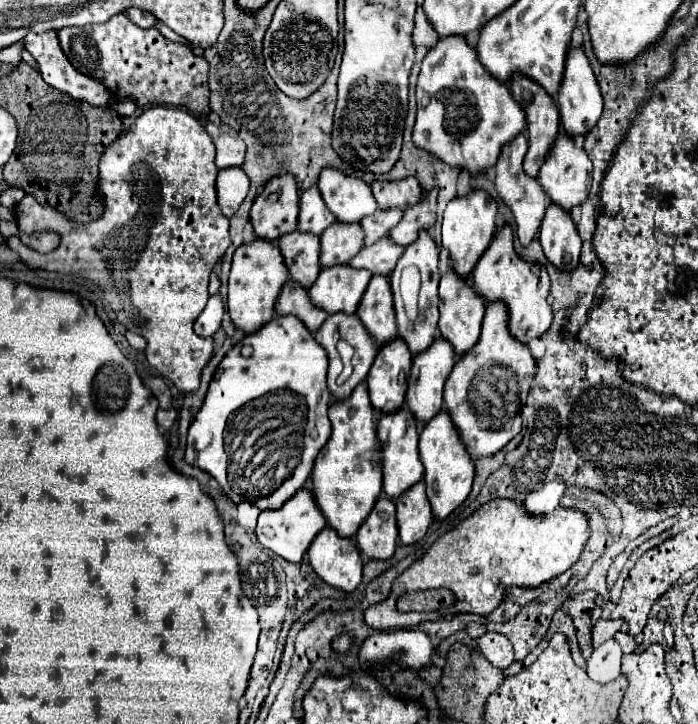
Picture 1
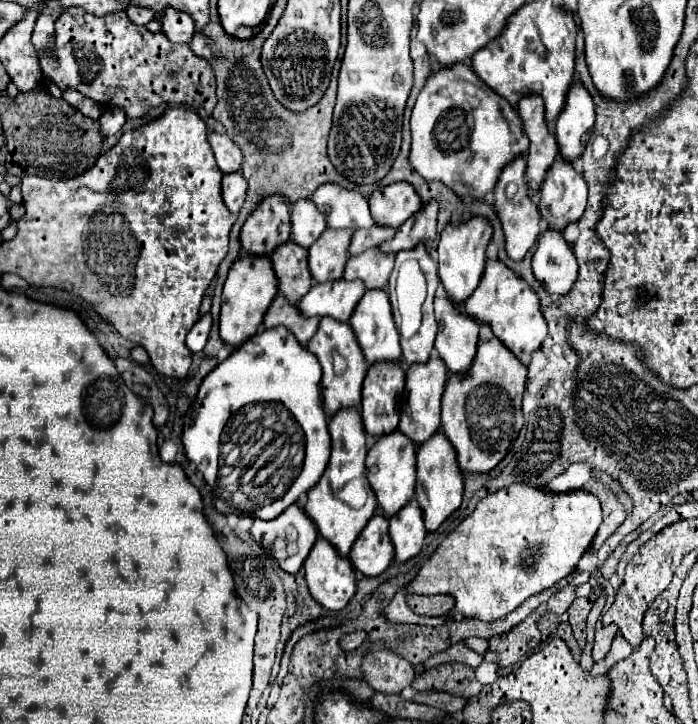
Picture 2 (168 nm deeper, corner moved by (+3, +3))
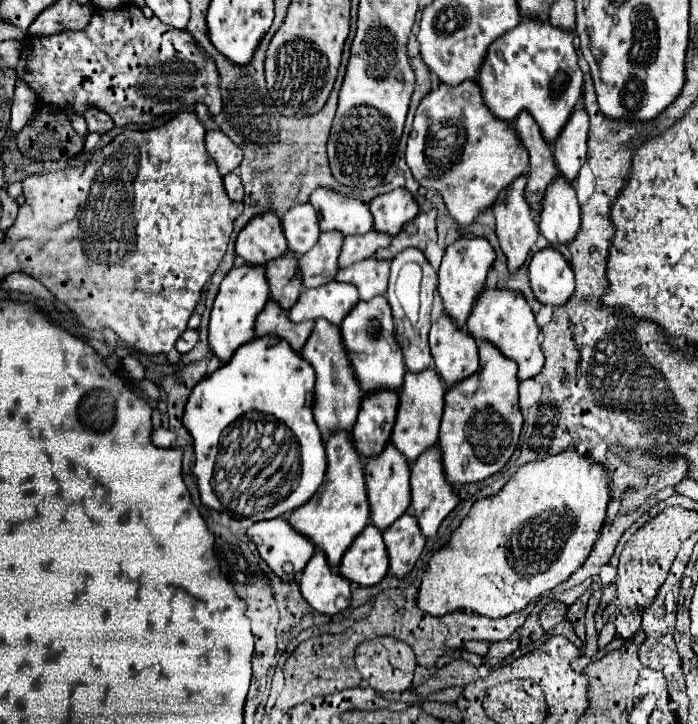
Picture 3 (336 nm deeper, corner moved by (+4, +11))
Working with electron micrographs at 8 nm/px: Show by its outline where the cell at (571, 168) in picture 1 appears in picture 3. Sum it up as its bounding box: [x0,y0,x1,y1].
[539,176,581,248]

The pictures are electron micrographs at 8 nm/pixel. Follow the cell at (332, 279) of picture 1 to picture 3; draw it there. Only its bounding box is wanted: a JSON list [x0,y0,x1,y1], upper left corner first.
[287,280,359,324]

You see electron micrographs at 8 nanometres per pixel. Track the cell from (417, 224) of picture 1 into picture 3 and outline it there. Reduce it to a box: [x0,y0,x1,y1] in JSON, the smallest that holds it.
[375,208,437,260]

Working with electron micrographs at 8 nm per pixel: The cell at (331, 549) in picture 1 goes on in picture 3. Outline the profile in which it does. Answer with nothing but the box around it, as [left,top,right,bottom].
[299,550,351,614]

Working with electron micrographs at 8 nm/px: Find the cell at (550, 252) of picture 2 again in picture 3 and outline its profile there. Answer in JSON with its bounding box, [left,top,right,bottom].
[529,246,575,306]

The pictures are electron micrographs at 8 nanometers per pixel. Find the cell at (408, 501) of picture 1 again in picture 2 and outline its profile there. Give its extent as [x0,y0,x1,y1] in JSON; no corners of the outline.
[388,500,426,562]

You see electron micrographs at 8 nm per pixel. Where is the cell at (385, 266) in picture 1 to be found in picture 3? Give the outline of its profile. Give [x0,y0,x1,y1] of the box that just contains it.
[335,258,389,300]

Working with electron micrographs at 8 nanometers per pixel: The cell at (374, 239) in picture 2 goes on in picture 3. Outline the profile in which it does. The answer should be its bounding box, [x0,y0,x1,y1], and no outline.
[339,232,391,266]

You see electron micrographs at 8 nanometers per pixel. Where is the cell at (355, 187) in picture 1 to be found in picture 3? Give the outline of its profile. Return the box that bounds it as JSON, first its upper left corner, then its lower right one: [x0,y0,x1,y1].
[311,188,373,234]

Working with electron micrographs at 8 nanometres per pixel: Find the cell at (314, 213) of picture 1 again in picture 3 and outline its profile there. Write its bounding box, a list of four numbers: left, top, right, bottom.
[281,204,319,256]

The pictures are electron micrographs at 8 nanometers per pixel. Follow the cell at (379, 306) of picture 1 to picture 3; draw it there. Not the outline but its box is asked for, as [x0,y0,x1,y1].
[341,296,405,392]

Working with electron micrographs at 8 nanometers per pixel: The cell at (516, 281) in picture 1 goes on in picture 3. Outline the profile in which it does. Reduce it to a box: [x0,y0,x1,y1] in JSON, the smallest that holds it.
[467,288,545,380]

